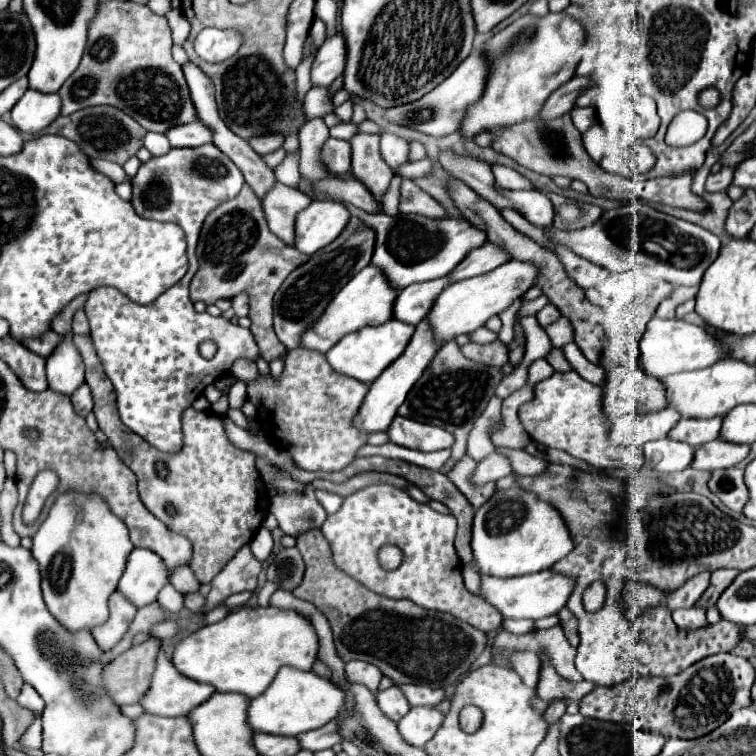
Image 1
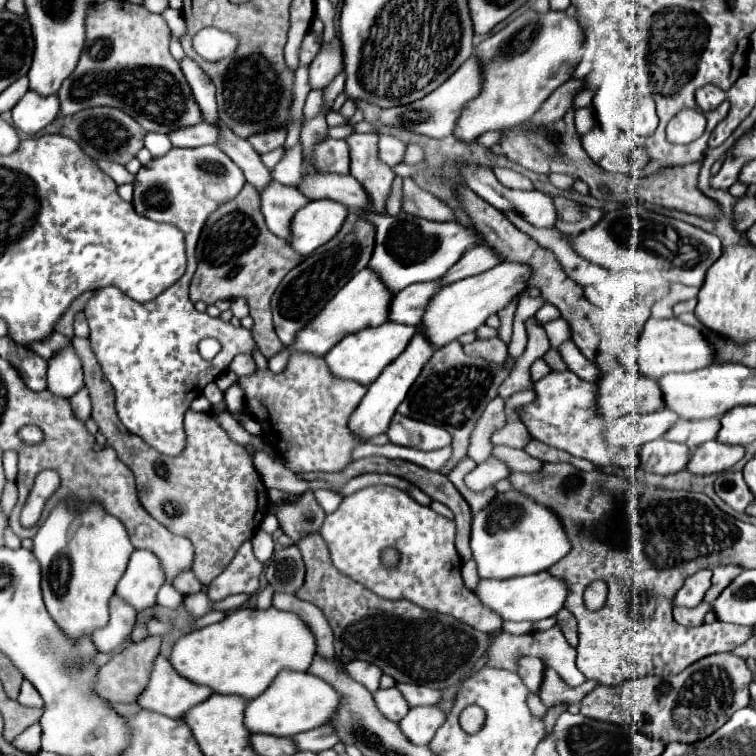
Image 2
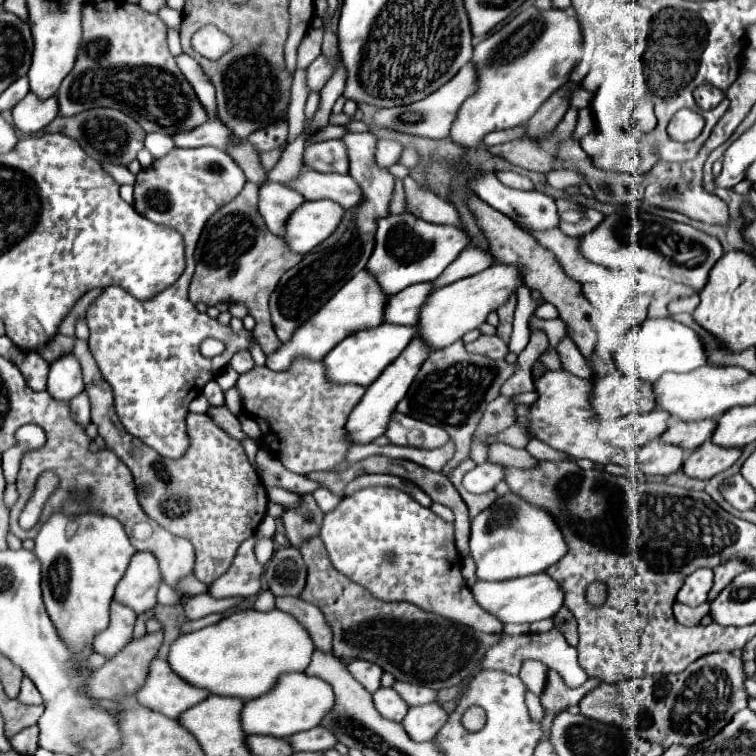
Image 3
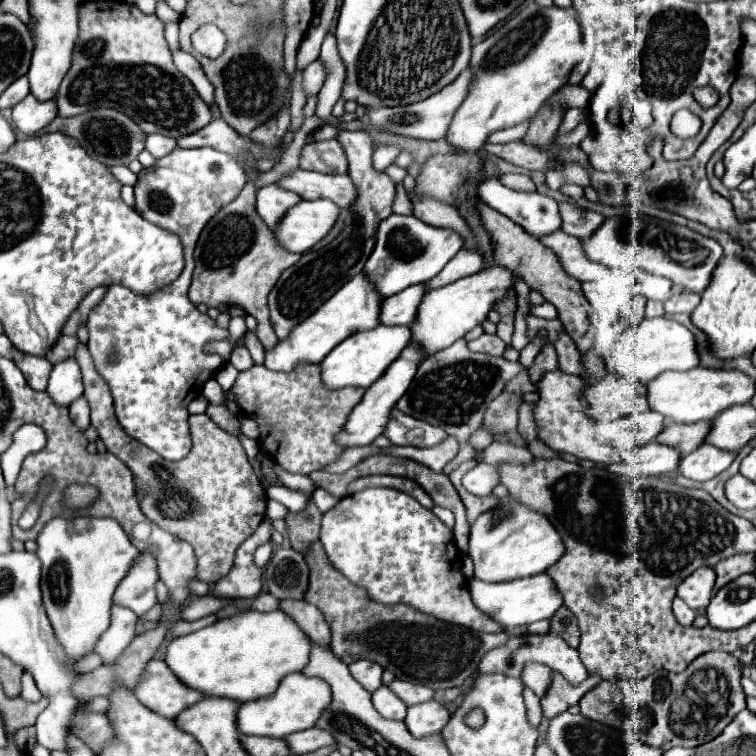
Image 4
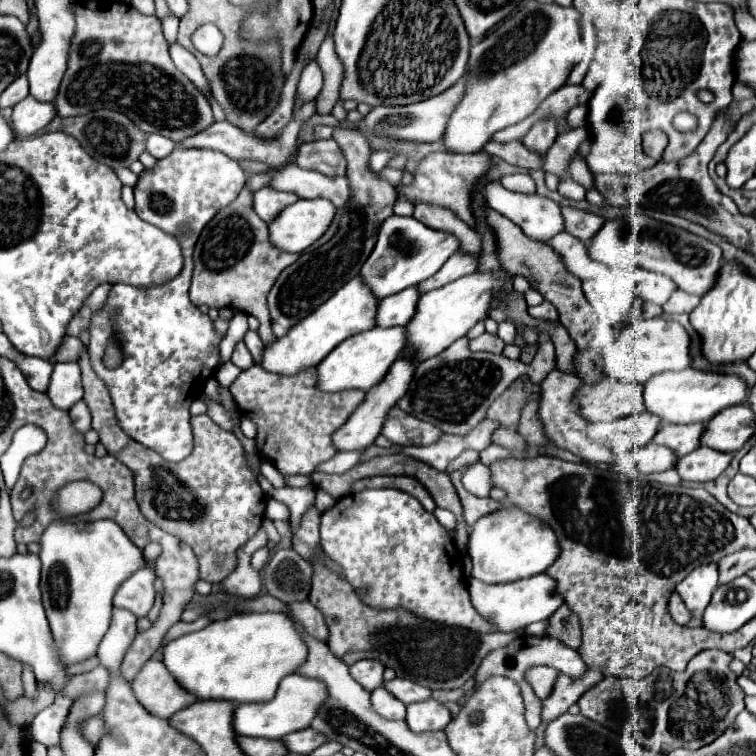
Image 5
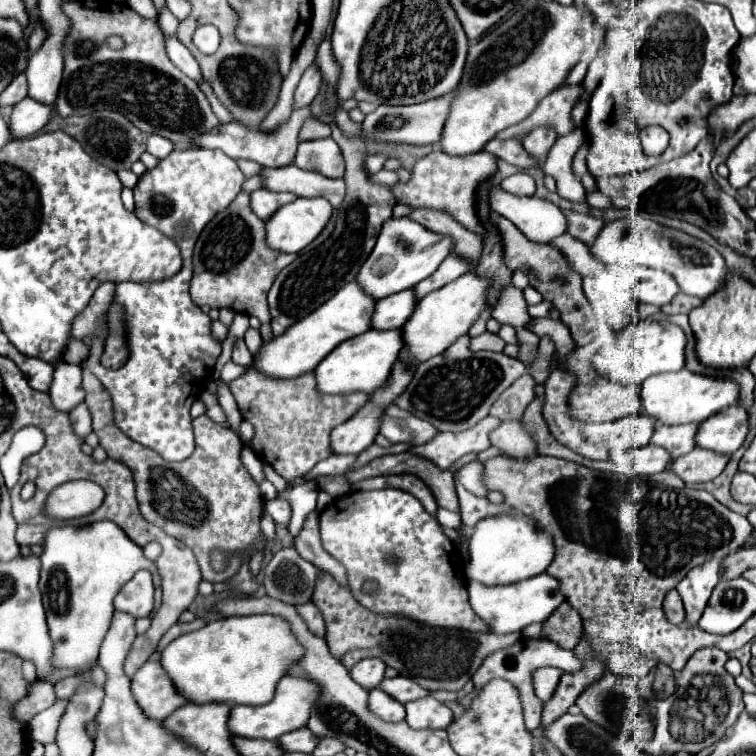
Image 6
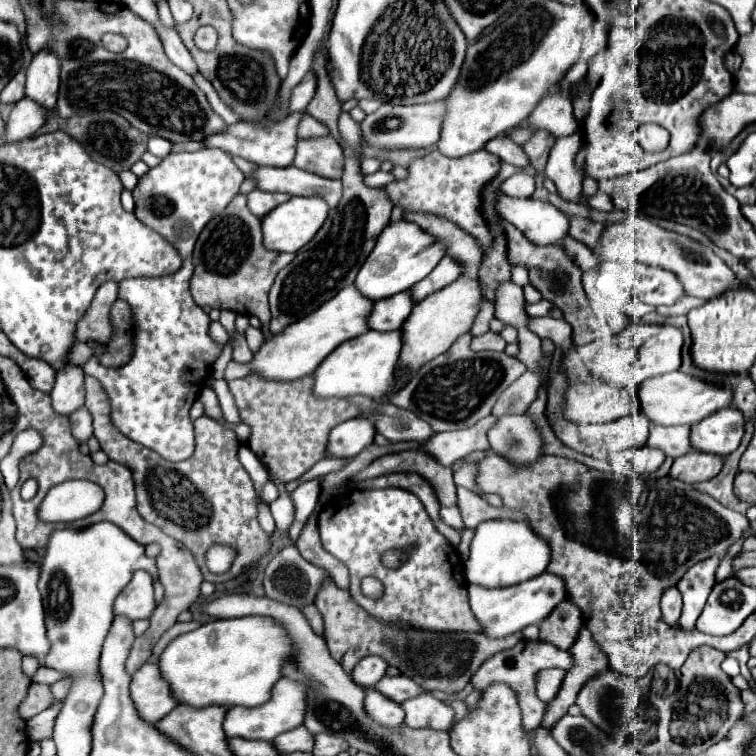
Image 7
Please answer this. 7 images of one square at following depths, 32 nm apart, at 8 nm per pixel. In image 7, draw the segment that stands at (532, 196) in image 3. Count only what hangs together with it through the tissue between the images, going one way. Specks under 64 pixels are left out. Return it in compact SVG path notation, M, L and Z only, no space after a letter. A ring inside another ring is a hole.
M498 192L494 208L534 244L556 244L568 234L568 218L550 202L534 198L512 198L504 192Z

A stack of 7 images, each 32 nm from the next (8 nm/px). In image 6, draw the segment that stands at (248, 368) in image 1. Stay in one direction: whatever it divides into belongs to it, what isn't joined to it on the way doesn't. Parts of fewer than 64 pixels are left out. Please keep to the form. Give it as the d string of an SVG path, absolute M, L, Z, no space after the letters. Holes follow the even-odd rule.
M238 340L234 346L234 354L232 354L232 362L238 366L252 366L252 354L248 352L244 340Z

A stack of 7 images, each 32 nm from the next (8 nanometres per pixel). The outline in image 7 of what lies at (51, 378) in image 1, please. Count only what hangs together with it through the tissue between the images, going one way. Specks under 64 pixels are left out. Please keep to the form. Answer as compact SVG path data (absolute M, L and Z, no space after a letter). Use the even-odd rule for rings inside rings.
M68 364L56 372L56 382L50 392L52 408L58 414L72 414L84 404L84 370L80 366Z

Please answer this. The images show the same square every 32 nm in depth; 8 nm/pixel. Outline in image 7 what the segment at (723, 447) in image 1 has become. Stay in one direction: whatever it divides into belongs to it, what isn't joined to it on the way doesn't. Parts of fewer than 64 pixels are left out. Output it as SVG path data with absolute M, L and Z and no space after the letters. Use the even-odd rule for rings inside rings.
M692 450L680 458L674 460L668 478L678 478L686 484L696 484L696 482L706 482L718 476L718 472L724 466L724 458L710 454L710 452L700 452Z

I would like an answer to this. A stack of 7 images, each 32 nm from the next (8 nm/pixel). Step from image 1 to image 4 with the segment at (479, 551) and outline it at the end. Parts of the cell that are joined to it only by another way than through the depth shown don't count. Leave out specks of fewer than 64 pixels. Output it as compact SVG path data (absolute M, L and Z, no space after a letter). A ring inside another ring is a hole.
M506 496L500 500L500 506L480 514L472 524L468 554L474 560L474 576L478 580L508 582L546 572L564 554L564 544L544 514Z

